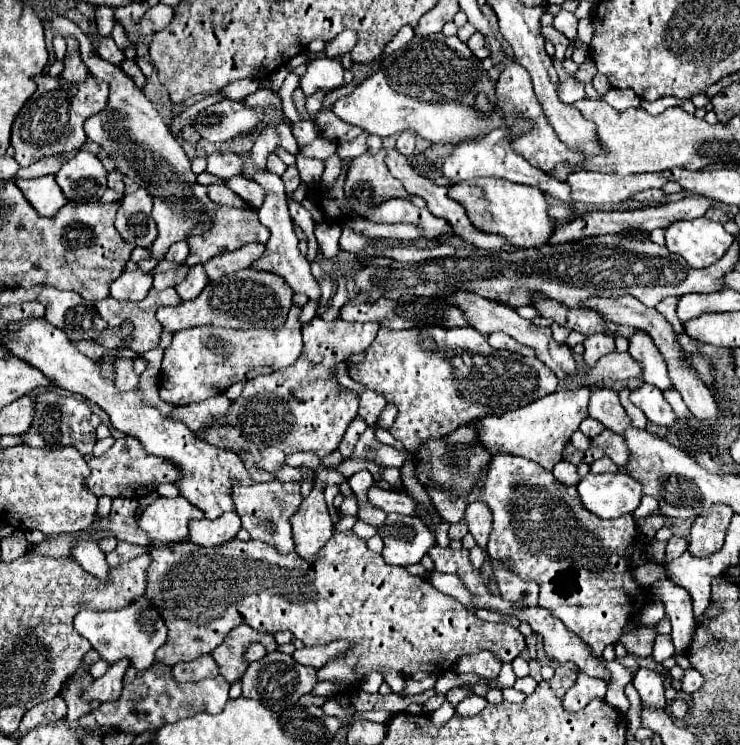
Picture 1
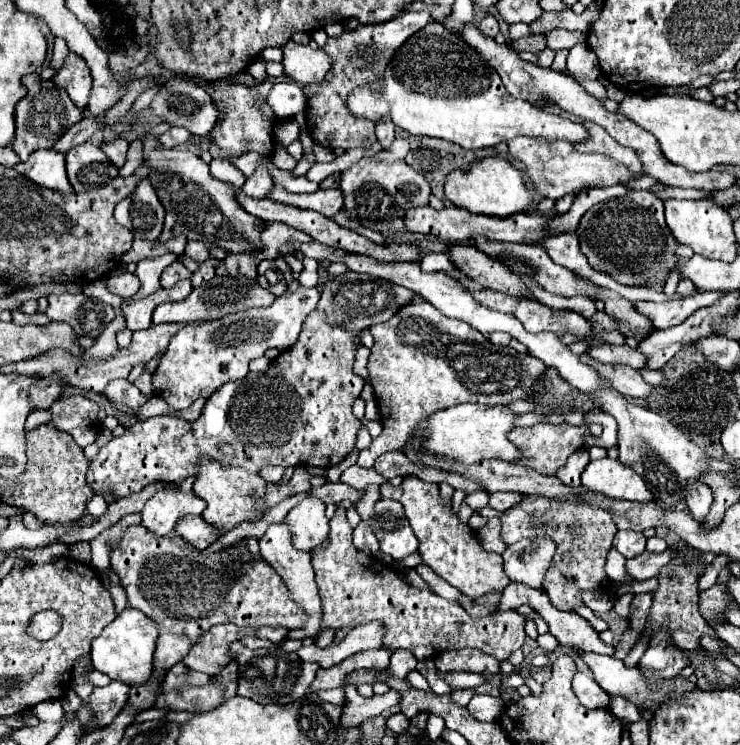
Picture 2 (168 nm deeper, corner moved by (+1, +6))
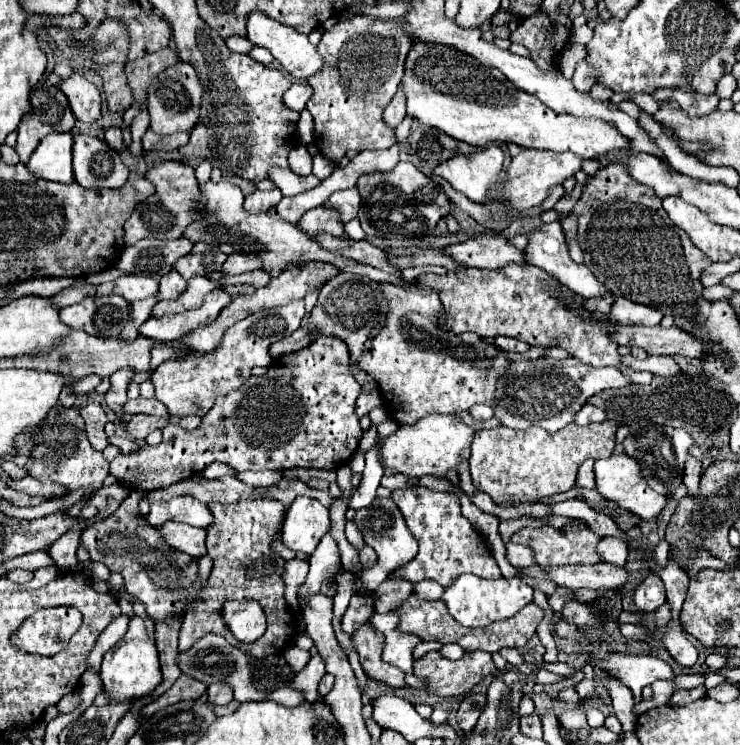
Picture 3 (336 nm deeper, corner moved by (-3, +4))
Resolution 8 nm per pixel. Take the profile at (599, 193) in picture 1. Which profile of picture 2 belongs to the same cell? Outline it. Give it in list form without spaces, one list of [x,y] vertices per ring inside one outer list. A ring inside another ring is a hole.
[[[518,136],[508,142],[508,152],[516,160],[524,162],[528,168],[528,174],[532,178],[532,184],[544,198],[558,200],[566,194],[578,194],[580,190],[588,188],[608,188],[614,184],[626,184],[630,180],[640,178],[638,174],[630,172],[630,168],[618,164],[616,160],[610,160],[602,154],[582,154],[572,144],[566,144],[564,140],[538,140],[530,136]]]

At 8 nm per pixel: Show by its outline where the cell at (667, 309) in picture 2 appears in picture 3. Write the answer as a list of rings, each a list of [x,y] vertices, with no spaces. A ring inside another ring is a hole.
[[[616,298],[606,316],[618,324],[642,324],[642,326],[658,326],[662,320],[662,314],[658,310],[650,306],[634,304],[626,298]]]

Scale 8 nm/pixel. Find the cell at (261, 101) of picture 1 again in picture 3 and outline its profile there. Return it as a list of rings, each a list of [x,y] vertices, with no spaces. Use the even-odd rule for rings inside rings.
[[[294,82],[290,90],[284,94],[284,104],[296,112],[302,112],[310,96],[312,96],[312,86],[308,82]]]

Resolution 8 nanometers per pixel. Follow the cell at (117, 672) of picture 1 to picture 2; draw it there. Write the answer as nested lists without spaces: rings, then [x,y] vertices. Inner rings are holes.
[[[112,680],[104,688],[94,688],[94,692],[90,694],[90,704],[100,728],[106,728],[108,724],[112,724],[116,714],[124,708],[128,700],[128,692],[130,692],[130,686],[122,684],[120,680]]]

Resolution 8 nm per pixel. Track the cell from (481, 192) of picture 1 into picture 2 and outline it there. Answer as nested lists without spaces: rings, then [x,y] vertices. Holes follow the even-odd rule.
[[[500,156],[482,158],[470,168],[450,172],[444,184],[444,192],[446,192],[446,198],[454,206],[466,208],[468,212],[474,212],[474,214],[484,214],[484,216],[494,216],[494,218],[506,218],[518,212],[526,212],[534,202],[532,192],[526,186],[522,172]]]

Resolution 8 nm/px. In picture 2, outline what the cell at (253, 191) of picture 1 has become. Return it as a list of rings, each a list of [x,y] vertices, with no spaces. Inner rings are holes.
[[[274,184],[268,198],[282,204],[290,204],[290,206],[300,206],[306,210],[316,210],[324,216],[334,216],[336,212],[344,208],[344,196],[338,188],[318,190],[314,194],[290,194],[284,188],[278,188],[278,184]]]

